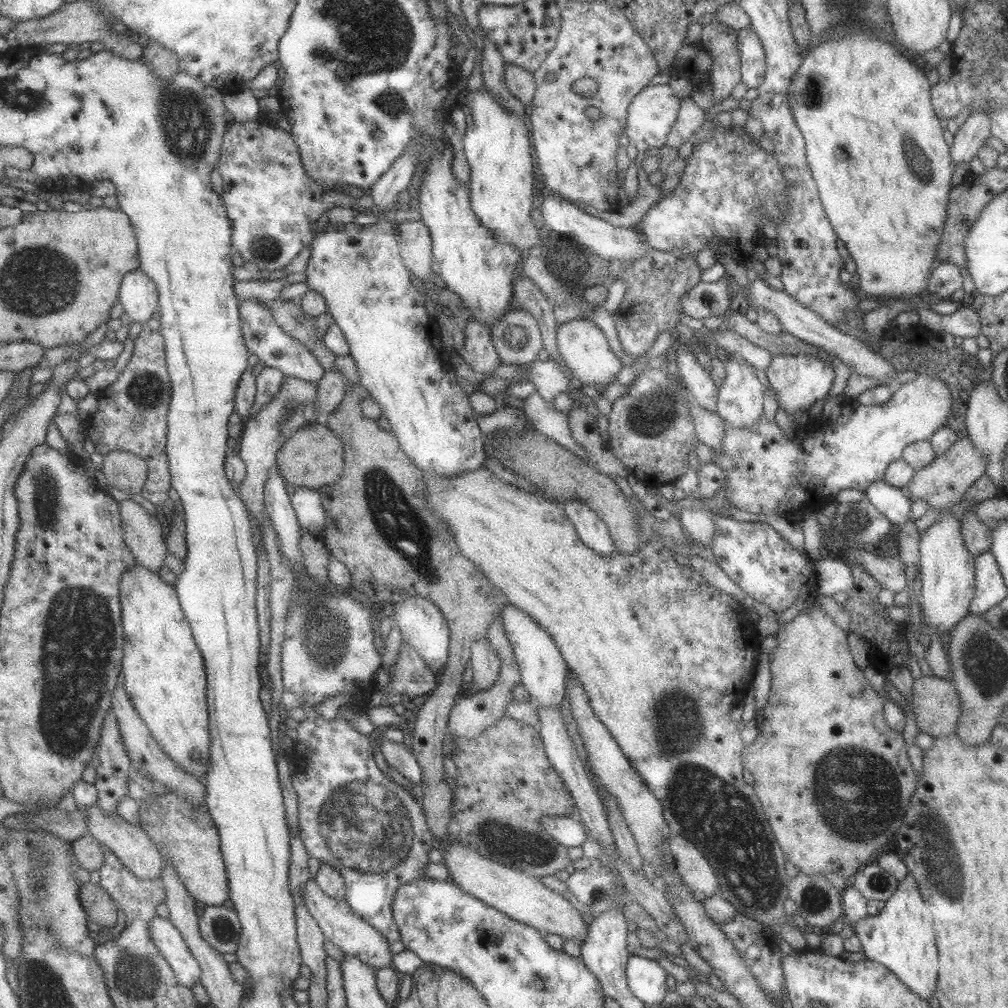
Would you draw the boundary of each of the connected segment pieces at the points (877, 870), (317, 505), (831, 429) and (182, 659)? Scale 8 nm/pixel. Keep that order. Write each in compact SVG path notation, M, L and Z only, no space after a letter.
M876 861L869 862L852 876L853 884L867 900L887 901L896 892L899 880Z
M297 487L293 490L293 503L299 514L300 524L308 531L324 534L328 525L328 512L319 489Z
M918 372L910 380L903 380L895 387L892 398L884 404L866 406L854 398L851 404L842 407L842 413L836 420L819 419L816 430L807 441L795 436L786 437L778 423L766 419L764 413L750 429L740 429L725 423L721 454L713 453L713 463L726 474L724 496L730 504L752 514L777 514L798 523L805 514L820 511L826 504L833 502L839 490L855 488L866 492L868 485L883 480L885 469L892 461L902 458L904 448L912 442L930 439L940 427L946 426L950 413L952 390L946 382L928 372Z
M138 564L134 566L130 572L127 572L122 581L122 594L123 594L123 613L124 613L124 624L127 630L127 644L125 645L125 662L123 665L123 675L126 678L127 690L132 697L132 701L135 702L136 709L143 716L143 720L148 724L148 727L152 729L156 740L164 746L164 750L168 752L176 762L180 762L180 766L184 766L186 770L190 770L192 774L200 779L209 776L210 766L212 764L212 722L211 722L211 707L209 701L209 673L207 668L207 661L205 655L201 650L198 642L196 641L195 631L193 630L192 623L188 620L187 614L185 613L183 603L179 597L179 590L176 585L172 586L164 582L164 578L160 576L159 572L150 570L148 566L144 564Z

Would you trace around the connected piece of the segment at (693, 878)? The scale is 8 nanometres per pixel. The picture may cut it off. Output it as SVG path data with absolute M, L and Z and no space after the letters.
M681 836L670 837L670 857L688 890L703 901L719 893L716 870L692 841Z

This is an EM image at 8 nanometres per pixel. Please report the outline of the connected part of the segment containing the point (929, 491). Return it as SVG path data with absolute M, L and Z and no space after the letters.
M967 436L959 438L945 454L937 456L928 466L916 471L904 490L912 502L925 500L934 509L950 507L963 500L970 485L973 485L984 472L986 472L986 459Z

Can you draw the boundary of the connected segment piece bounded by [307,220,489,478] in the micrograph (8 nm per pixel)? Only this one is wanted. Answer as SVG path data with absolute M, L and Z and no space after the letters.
M384 220L376 222L368 227L359 226L356 222L347 224L344 227L336 227L335 224L329 223L329 228L326 233L318 236L312 244L312 254L309 260L308 284L312 289L326 296L329 311L333 315L336 322L344 329L350 341L352 356L356 360L357 367L361 374L361 383L370 390L371 394L377 399L377 402L382 406L384 411L383 416L386 416L392 425L393 432L399 438L403 450L412 460L424 471L432 472L441 478L456 478L460 474L472 472L472 470L480 470L486 465L489 459L487 453L486 434L480 424L480 413L476 411L472 404L471 396L466 393L466 390L460 386L460 378L457 373L454 363L452 362L451 352L442 344L441 330L443 325L432 317L426 308L427 296L424 296L416 284L412 282L413 274L411 268L407 265L406 259L403 257L403 248L400 238L399 228L393 220Z

